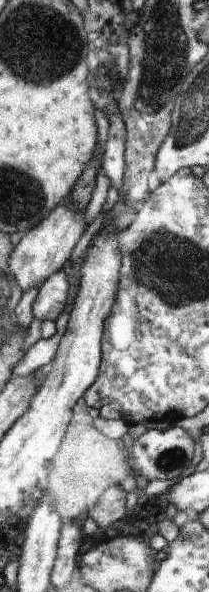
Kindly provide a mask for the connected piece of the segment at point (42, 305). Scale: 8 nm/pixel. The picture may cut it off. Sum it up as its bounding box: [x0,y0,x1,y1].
[33,270,69,321]

